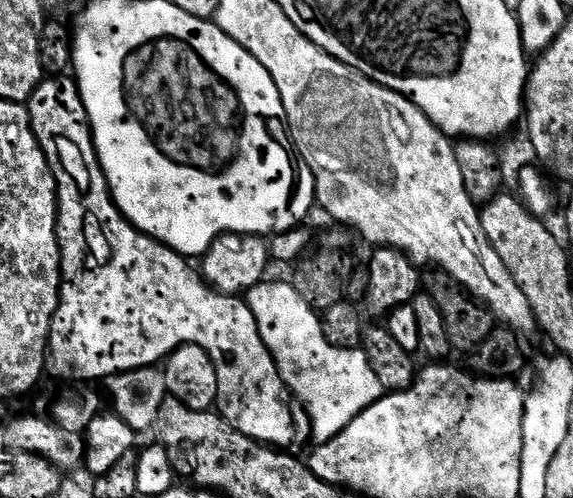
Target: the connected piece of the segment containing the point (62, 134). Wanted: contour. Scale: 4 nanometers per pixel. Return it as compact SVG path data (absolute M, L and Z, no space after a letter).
M54 75L43 80L38 90L32 94L28 102L30 111L30 126L34 128L36 139L48 159L50 169L58 184L58 246L62 252L62 294L58 300L58 310L52 319L50 328L50 344L48 346L48 365L58 377L66 381L98 381L115 377L118 373L127 373L133 369L148 369L165 362L171 353L177 351L182 345L195 345L200 347L212 359L216 367L216 379L218 380L218 400L216 402L217 412L226 420L227 425L235 425L240 432L254 441L261 441L271 447L290 447L298 437L298 417L294 414L296 410L292 394L282 381L280 371L264 343L260 339L260 331L256 327L256 319L252 311L246 305L241 296L229 293L219 293L217 289L210 288L206 284L201 272L194 269L193 264L188 263L182 254L162 245L154 238L142 233L134 225L126 220L126 216L118 209L114 202L114 196L110 193L110 185L106 182L106 176L102 165L98 161L98 152L94 146L94 135L90 131L90 122L86 120L86 108L82 102L82 95L78 90L78 82L66 75Z

